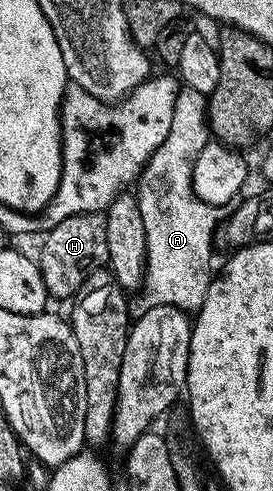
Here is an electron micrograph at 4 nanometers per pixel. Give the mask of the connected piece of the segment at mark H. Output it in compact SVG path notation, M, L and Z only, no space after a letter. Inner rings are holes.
M81 213L73 217L65 217L61 225L46 232L43 248L37 254L37 262L41 269L41 277L45 281L45 289L52 300L67 299L78 296L85 285L89 273L99 267L107 267L109 244L105 242L106 214Z

